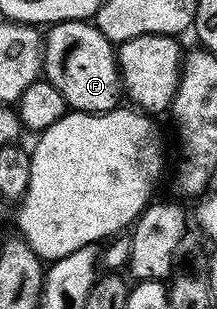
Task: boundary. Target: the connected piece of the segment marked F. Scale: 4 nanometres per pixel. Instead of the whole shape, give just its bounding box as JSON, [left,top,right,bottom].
[43,19,122,113]

